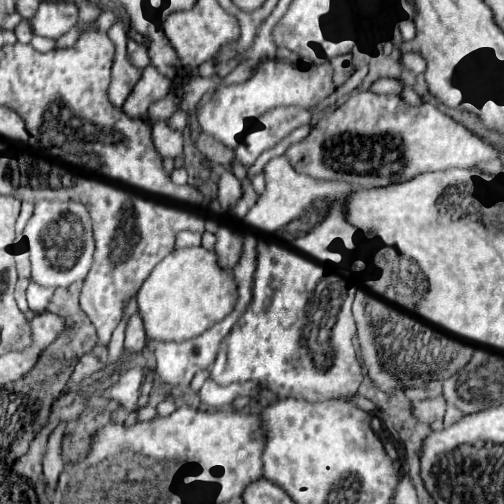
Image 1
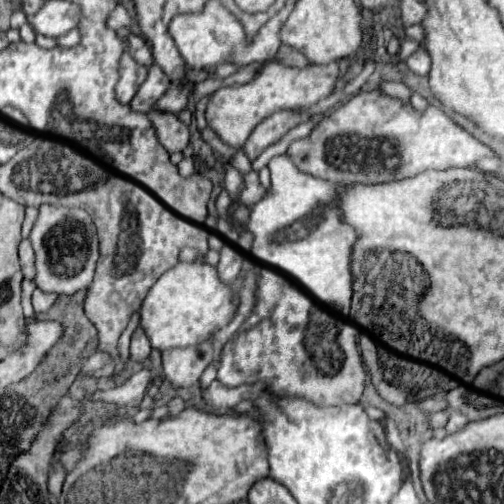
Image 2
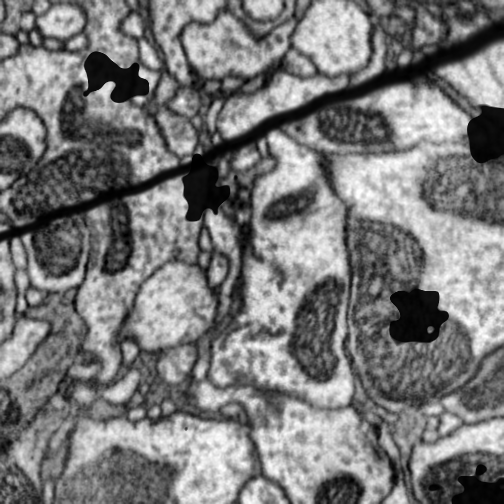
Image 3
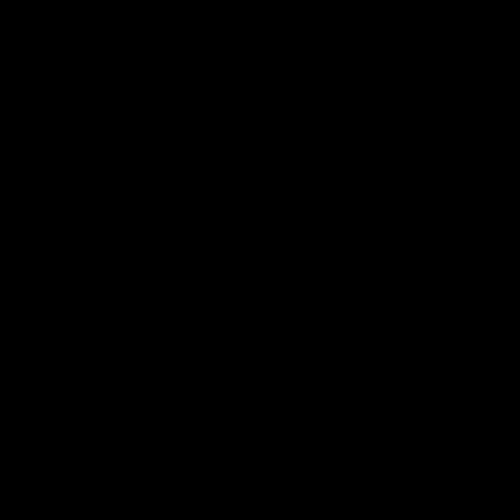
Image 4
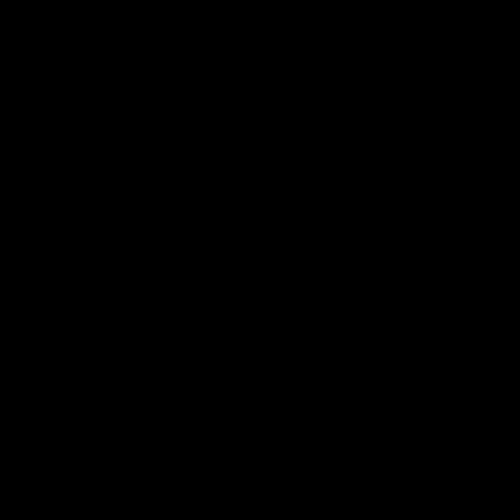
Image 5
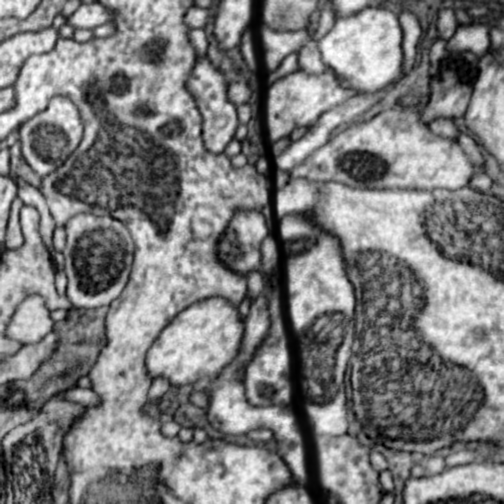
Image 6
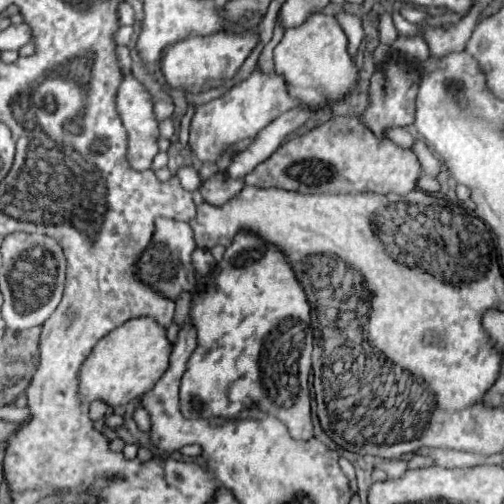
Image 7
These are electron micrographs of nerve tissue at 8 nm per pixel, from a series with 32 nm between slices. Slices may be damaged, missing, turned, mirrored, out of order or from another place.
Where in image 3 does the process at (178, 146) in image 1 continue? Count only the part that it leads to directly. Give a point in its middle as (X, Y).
(182, 139)

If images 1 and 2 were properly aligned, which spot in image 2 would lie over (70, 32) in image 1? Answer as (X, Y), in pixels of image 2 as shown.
(76, 30)

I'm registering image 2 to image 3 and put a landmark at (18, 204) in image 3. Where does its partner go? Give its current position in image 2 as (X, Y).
(19, 179)

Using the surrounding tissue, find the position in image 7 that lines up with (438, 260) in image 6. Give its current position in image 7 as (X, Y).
(392, 264)

